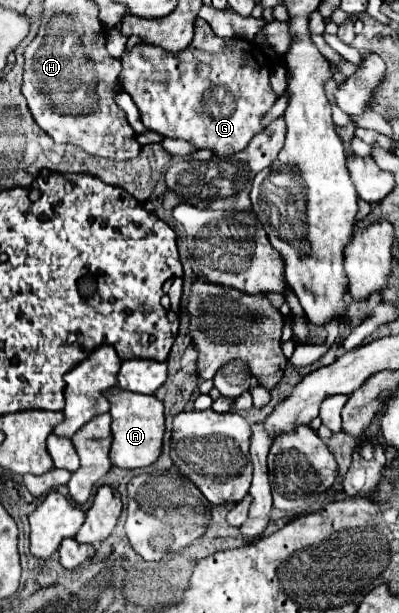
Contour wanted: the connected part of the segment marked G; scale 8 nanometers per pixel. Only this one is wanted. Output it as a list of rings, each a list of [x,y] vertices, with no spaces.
[[[196,17],[194,29],[194,39],[182,55],[170,55],[170,59],[166,59],[162,51],[158,51],[156,47],[144,47],[144,43],[138,43],[130,53],[124,53],[120,57],[122,73],[118,77],[118,85],[126,93],[130,93],[132,101],[140,109],[140,117],[146,129],[156,131],[162,137],[184,139],[196,149],[208,149],[218,157],[234,155],[242,151],[254,135],[264,131],[262,117],[278,99],[268,83],[272,65],[270,59],[260,53],[260,49],[252,41],[220,39],[200,17]]]

